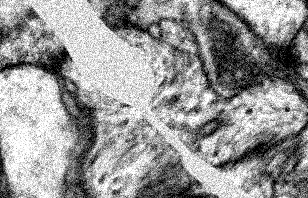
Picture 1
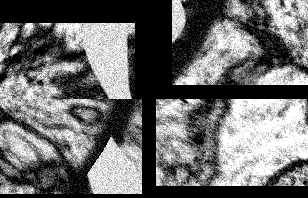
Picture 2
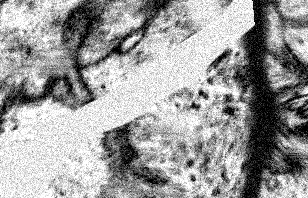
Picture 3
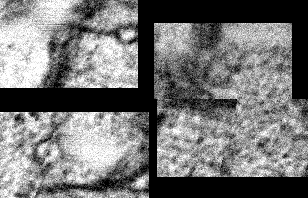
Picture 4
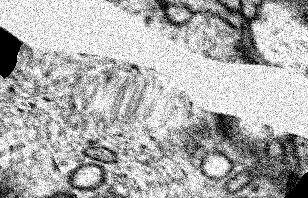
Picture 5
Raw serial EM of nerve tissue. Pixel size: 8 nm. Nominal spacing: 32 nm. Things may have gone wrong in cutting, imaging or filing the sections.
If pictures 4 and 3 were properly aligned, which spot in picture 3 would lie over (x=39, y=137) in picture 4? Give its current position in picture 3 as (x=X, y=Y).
(x=236, y=93)

